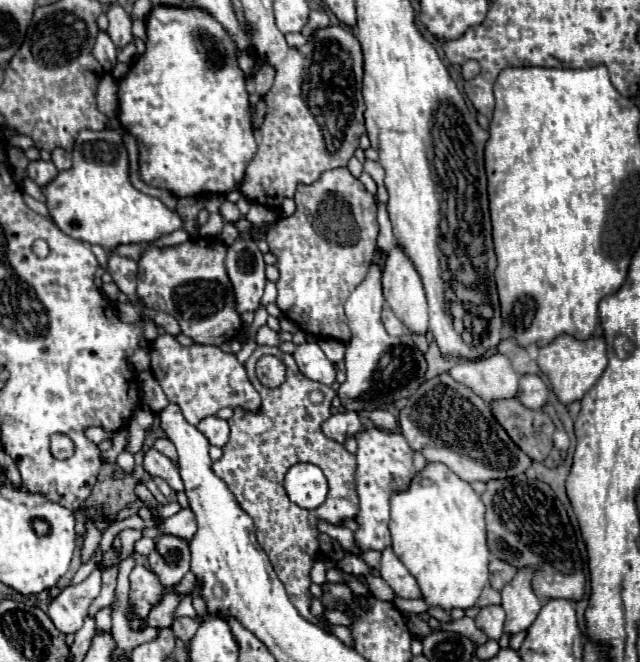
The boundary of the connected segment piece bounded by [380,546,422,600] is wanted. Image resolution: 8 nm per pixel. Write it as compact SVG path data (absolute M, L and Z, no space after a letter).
M392 548L382 550L382 566L380 566L382 578L392 586L398 598L412 600L412 598L422 598L420 586L416 578L404 568L404 564L398 560L398 556L392 552Z

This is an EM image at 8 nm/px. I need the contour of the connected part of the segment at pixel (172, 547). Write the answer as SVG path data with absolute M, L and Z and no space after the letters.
M162 534L156 540L156 548L148 556L150 570L158 576L164 588L172 588L190 570L188 542L178 536Z

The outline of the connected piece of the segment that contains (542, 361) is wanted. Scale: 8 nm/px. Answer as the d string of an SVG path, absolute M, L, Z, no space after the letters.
M560 334L550 344L542 346L540 354L538 354L538 366L550 378L554 394L564 404L570 404L574 400L582 400L582 396L602 376L606 364L608 364L608 358L606 358L606 340L602 336L590 336L588 340L578 340L574 336Z

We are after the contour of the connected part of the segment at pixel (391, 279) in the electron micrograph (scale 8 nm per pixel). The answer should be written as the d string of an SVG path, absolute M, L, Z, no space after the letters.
M396 244L386 256L386 268L384 268L384 274L382 274L382 288L384 288L384 298L386 298L388 306L406 324L406 328L410 332L424 334L426 328L428 328L428 306L426 306L424 286L422 286L418 270L414 268L412 260L406 256L406 252L400 244Z

